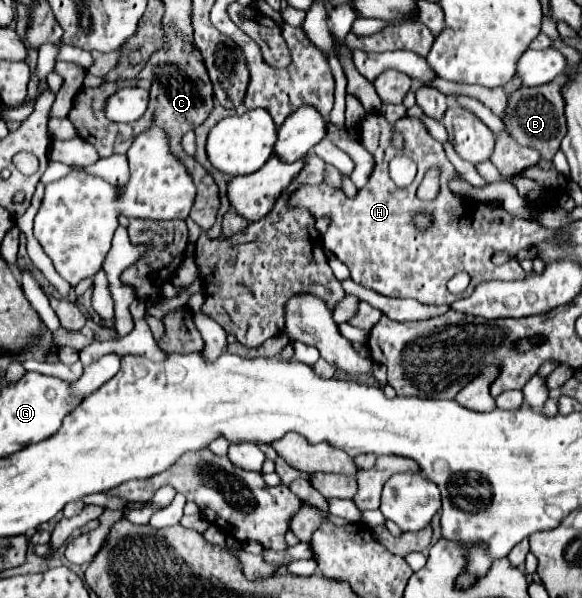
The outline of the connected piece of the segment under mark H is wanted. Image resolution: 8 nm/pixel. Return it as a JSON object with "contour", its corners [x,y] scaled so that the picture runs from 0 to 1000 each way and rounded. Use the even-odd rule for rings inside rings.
{"contour":[[[643,187],[625,197],[615,221],[622,244],[643,261],[646,278],[632,308],[612,324],[612,331],[601,334],[588,318],[574,318],[564,308],[522,311],[498,331],[498,341],[505,348],[522,344],[536,355],[540,365],[570,365],[553,411],[577,425],[601,448],[601,465],[612,475],[622,475],[667,498],[711,498],[722,508],[746,512],[777,508],[790,498],[804,498],[825,472],[900,465],[904,455],[887,435],[866,445],[849,445],[845,428],[852,421],[866,418],[876,428],[887,428],[897,415],[921,411],[924,405],[955,395],[955,385],[942,385],[911,368],[890,368],[887,361],[873,358],[859,341],[780,331],[780,324],[770,318],[770,301],[784,294],[784,284],[770,271],[759,241],[735,224],[722,197],[691,197],[680,204],[680,211],[674,211],[663,204],[660,194]],[[677,217],[691,221],[698,234],[698,244],[691,251],[680,251],[670,241],[670,227]],[[684,258],[704,261],[718,278],[715,301],[698,314],[680,311],[667,294],[667,271]],[[742,278],[763,281],[763,308],[756,308],[753,331],[729,338],[718,334],[715,318],[729,291]],[[715,351],[735,351],[746,365],[746,378],[729,391],[708,385],[708,355]],[[787,455],[804,455],[811,472],[794,492],[773,492],[766,472]]]}

